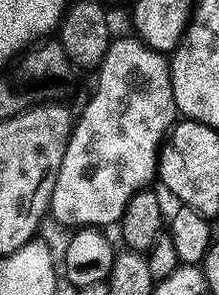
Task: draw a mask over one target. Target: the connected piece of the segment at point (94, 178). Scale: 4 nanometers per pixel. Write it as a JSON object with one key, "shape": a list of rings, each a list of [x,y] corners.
{"shape":[[[117,36],[112,39],[103,61],[105,71],[97,82],[97,91],[90,96],[85,111],[76,115],[73,134],[69,137],[61,167],[57,170],[55,188],[49,201],[52,217],[57,217],[68,228],[109,228],[112,222],[113,225],[120,223],[127,200],[137,190],[148,187],[152,178],[154,181],[159,151],[170,133],[168,130],[172,128],[173,121],[179,118],[177,104],[173,99],[171,62],[165,58],[168,57],[162,51],[153,49],[136,36]]]}

